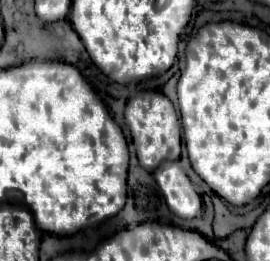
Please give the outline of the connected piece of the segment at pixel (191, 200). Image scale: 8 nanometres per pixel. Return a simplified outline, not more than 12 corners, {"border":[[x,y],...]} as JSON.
{"border":[[166,161],[154,179],[178,217],[202,209],[188,175]]}

